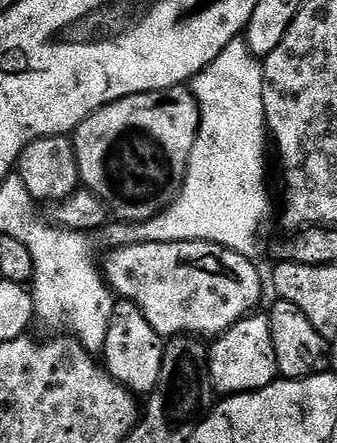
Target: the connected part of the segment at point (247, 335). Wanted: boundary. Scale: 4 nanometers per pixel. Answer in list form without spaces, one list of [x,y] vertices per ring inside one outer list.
[[[267,314],[259,315],[244,316],[210,345],[211,380],[215,384],[216,393],[234,394],[263,388],[280,375],[279,360],[275,357],[277,337],[275,329],[271,327],[271,317]]]

